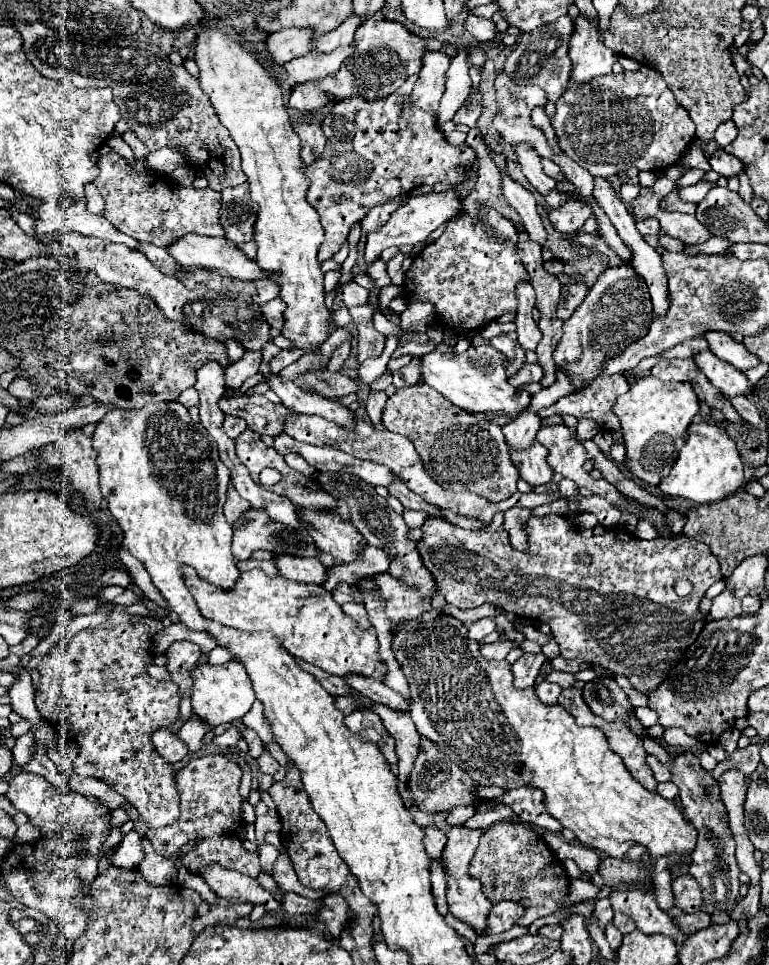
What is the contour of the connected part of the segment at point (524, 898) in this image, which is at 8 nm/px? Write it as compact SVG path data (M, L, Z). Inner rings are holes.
M501 821L483 831L481 843L471 861L471 875L483 883L483 893L491 903L511 899L525 907L525 915L519 919L521 927L529 927L535 919L555 913L569 887L563 863L541 835L521 821Z

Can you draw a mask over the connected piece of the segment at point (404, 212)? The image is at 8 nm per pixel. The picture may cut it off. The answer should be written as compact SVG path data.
M457 191L429 193L429 195L411 197L405 205L401 205L397 211L391 213L391 217L387 219L387 223L383 227L379 227L377 231L367 235L367 243L365 243L365 261L367 261L367 265L375 263L379 259L381 251L387 249L387 247L423 243L439 225L443 225L449 219L453 219L459 209L461 209L461 201L459 201L459 193Z

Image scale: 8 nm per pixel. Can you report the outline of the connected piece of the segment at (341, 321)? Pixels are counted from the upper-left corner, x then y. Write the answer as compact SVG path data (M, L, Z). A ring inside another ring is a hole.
M335 299L335 303L333 303L333 313L335 313L335 321L339 327L345 327L351 323L351 315L349 315L347 307L343 307L343 303L339 303L339 299Z

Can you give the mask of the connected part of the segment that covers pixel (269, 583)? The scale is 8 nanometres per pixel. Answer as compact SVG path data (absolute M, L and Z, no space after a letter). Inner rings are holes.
M183 567L183 577L201 615L207 619L247 633L269 631L281 639L283 647L293 657L339 677L345 677L347 673L361 673L381 679L385 673L385 665L377 657L379 643L375 629L361 631L349 615L343 615L341 605L337 605L331 593L321 585L297 583L283 579L281 575L267 577L261 569L239 571L239 583L235 583L231 591L219 591L213 583L199 579L193 567Z

